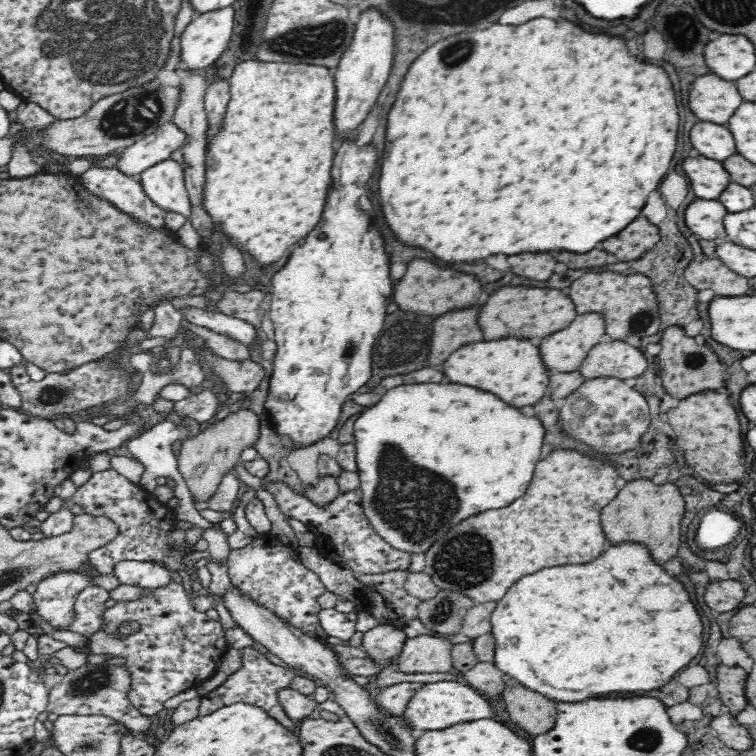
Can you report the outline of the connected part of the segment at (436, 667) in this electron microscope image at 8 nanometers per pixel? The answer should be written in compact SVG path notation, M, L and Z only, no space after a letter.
M422 635L409 638L396 662L399 674L444 674L453 667L449 638Z

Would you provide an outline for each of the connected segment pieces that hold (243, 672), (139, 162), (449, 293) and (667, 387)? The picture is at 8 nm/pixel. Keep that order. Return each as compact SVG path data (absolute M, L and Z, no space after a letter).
M244 648L243 650L244 662L242 668L235 674L232 674L232 676L226 680L225 684L222 684L222 686L219 686L216 690L209 692L210 694L202 697L198 710L198 718L200 718L200 716L213 714L216 710L224 708L224 706L242 702L266 711L270 717L275 718L278 723L282 723L290 733L294 733L296 723L288 718L286 712L282 709L277 692L280 692L282 689L288 689L298 673L286 670L286 668L281 668L280 666L275 666L267 657L262 656L262 654L260 654L258 650L254 650L254 648Z
M173 121L163 124L153 135L126 147L121 153L115 167L125 176L139 176L152 166L170 159L172 150L180 149L186 140L186 133L178 129Z
M416 258L408 264L406 276L394 288L394 303L398 304L398 310L404 311L404 313L414 313L420 317L426 316L434 320L454 309L480 306L478 305L480 295L480 282L476 278L472 278L470 274L466 276L466 274L454 272L450 268L432 264L428 260Z
M669 326L659 335L661 345L658 354L658 373L662 380L662 386L666 393L674 396L676 400L682 400L690 394L702 392L702 390L716 390L724 386L722 366L716 358L716 354L708 346L696 344L694 338L685 333L685 329L677 326Z

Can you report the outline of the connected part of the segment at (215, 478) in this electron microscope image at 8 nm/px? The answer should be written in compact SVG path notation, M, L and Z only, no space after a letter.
M240 409L236 413L230 413L221 422L214 420L207 422L198 436L182 444L177 461L194 504L208 502L220 486L224 474L233 471L233 466L239 461L242 450L254 444L260 434L261 420L256 413Z

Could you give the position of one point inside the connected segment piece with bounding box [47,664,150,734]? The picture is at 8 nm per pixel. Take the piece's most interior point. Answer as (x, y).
(100, 690)

